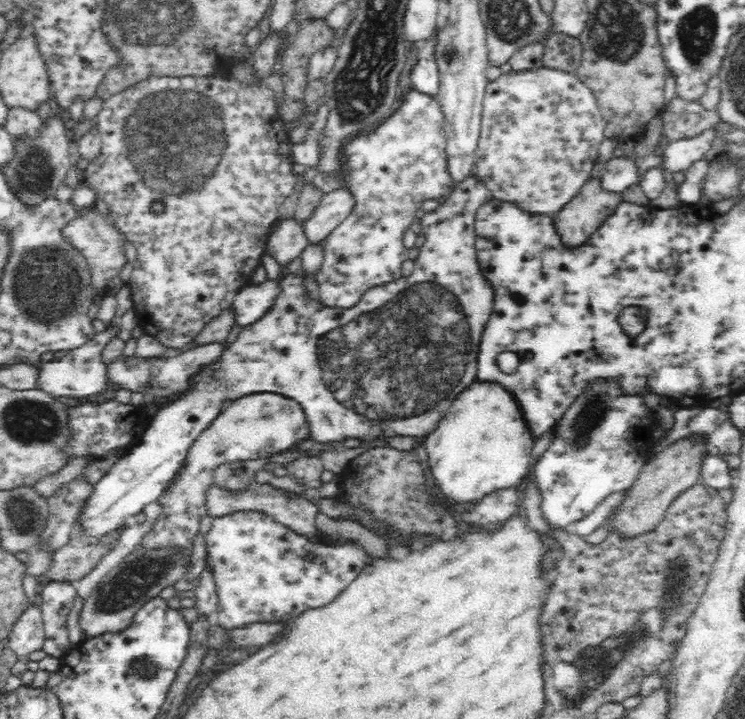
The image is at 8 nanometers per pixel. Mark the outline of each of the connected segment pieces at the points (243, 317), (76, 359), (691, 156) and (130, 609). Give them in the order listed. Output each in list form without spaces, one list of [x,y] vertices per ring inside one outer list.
[[[281,277],[273,280],[266,279],[261,284],[247,284],[234,297],[236,309],[236,324],[248,326],[266,316],[282,294]]]
[[[107,325],[102,332],[98,332],[84,346],[68,351],[68,354],[60,359],[42,363],[40,376],[38,376],[38,387],[50,391],[56,397],[65,399],[87,397],[110,390],[112,384],[108,378],[108,367],[101,361],[101,350],[118,334],[120,334],[120,326]]]
[[[708,129],[696,138],[681,138],[668,142],[666,148],[662,150],[659,168],[670,174],[689,169],[695,161],[704,158],[713,138],[714,131]]]
[[[142,544],[132,550],[106,576],[84,600],[79,613],[79,625],[86,637],[95,637],[102,633],[118,632],[130,626],[134,615],[146,602],[156,598],[166,586],[174,586],[189,566],[187,550],[181,546],[172,548],[145,548]]]

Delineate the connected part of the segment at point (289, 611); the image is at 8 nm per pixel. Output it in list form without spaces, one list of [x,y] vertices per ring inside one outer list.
[[[238,511],[235,513],[225,514],[219,517],[212,517],[212,527],[205,535],[206,539],[206,565],[209,566],[209,570],[212,570],[215,589],[217,592],[218,608],[213,615],[212,621],[215,624],[225,628],[233,629],[246,626],[251,622],[269,622],[269,623],[284,623],[289,618],[294,618],[299,614],[302,614],[303,610],[310,607],[319,607],[329,603],[341,590],[344,590],[354,577],[358,574],[358,571],[372,560],[370,556],[359,544],[354,542],[346,542],[345,540],[337,540],[332,544],[323,544],[323,540],[310,541],[295,532],[292,532],[289,528],[282,526],[279,522],[272,520],[270,516],[264,513],[256,511]]]

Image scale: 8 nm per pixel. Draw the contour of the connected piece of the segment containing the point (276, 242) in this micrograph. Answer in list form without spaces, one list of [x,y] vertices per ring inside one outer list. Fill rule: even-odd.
[[[293,217],[284,219],[277,229],[269,234],[265,253],[272,256],[284,268],[308,245],[304,221]]]

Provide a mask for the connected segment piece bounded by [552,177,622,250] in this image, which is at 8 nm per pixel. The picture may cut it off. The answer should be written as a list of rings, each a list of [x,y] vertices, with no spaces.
[[[589,178],[580,188],[579,193],[564,204],[564,207],[556,214],[553,214],[553,228],[559,237],[563,248],[576,248],[585,244],[589,236],[605,222],[606,217],[616,210],[616,205],[622,202],[622,195],[615,192],[606,192],[597,178]]]

